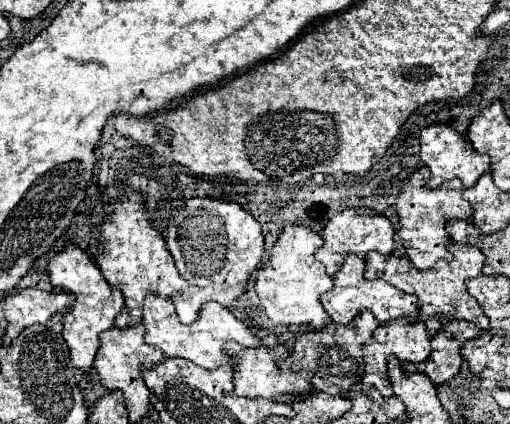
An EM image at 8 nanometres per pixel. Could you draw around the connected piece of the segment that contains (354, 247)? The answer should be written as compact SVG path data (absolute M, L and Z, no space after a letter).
M345 209L329 219L329 223L323 229L323 241L325 245L315 253L315 259L321 261L327 269L327 275L333 277L337 269L343 265L347 253L355 253L359 257L365 257L371 251L377 251L381 255L391 255L397 249L397 243L393 241L395 231L389 219L383 219L379 213L367 215L369 209Z

